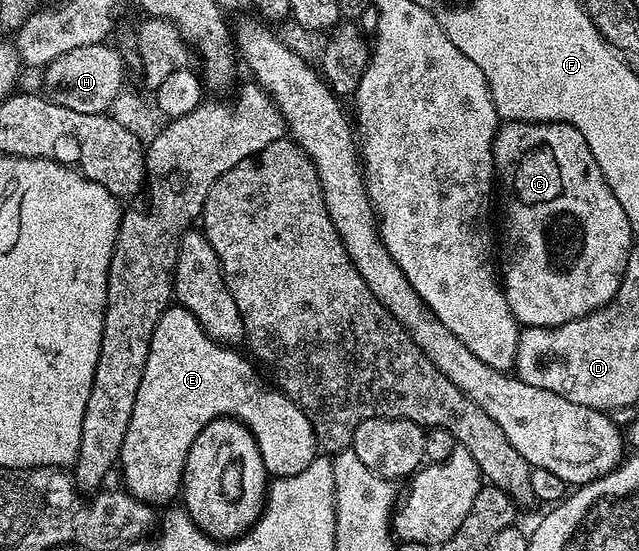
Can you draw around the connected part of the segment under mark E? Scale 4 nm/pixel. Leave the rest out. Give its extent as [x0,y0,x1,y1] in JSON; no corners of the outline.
[117,304,317,508]

